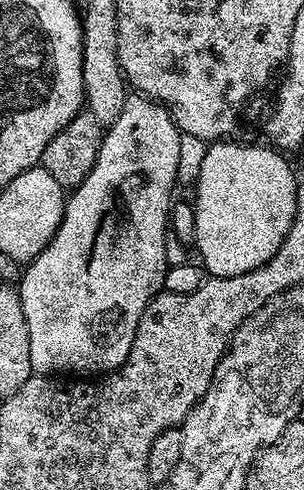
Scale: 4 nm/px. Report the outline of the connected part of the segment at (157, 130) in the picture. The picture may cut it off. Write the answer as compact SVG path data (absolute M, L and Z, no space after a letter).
M140 93L126 94L123 113L119 113L119 118L102 134L101 148L95 157L91 173L87 173L87 177L78 187L72 188L71 194L65 200L65 212L55 237L43 249L43 253L36 255L33 262L24 268L25 276L22 277L21 283L19 282L23 317L27 317L27 333L31 333L31 365L36 374L56 376L58 373L64 373L69 377L101 377L106 373L116 372L117 368L127 361L127 353L131 353L131 341L135 341L135 329L139 329L139 317L143 317L149 302L161 294L165 285L165 274L170 268L165 241L170 230L169 212L175 199L173 186L178 186L179 183L177 170L181 137L181 131L162 103L147 99Z

